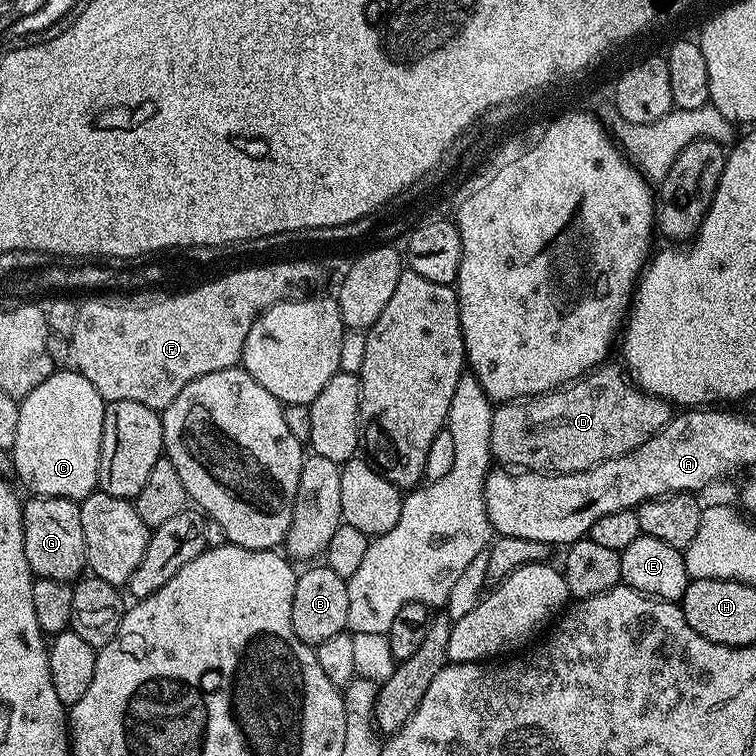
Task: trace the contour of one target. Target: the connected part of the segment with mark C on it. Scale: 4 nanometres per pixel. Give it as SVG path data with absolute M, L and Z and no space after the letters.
M56 370L42 386L20 400L18 434L10 450L14 476L33 496L57 496L77 502L97 491L106 401L78 371Z

